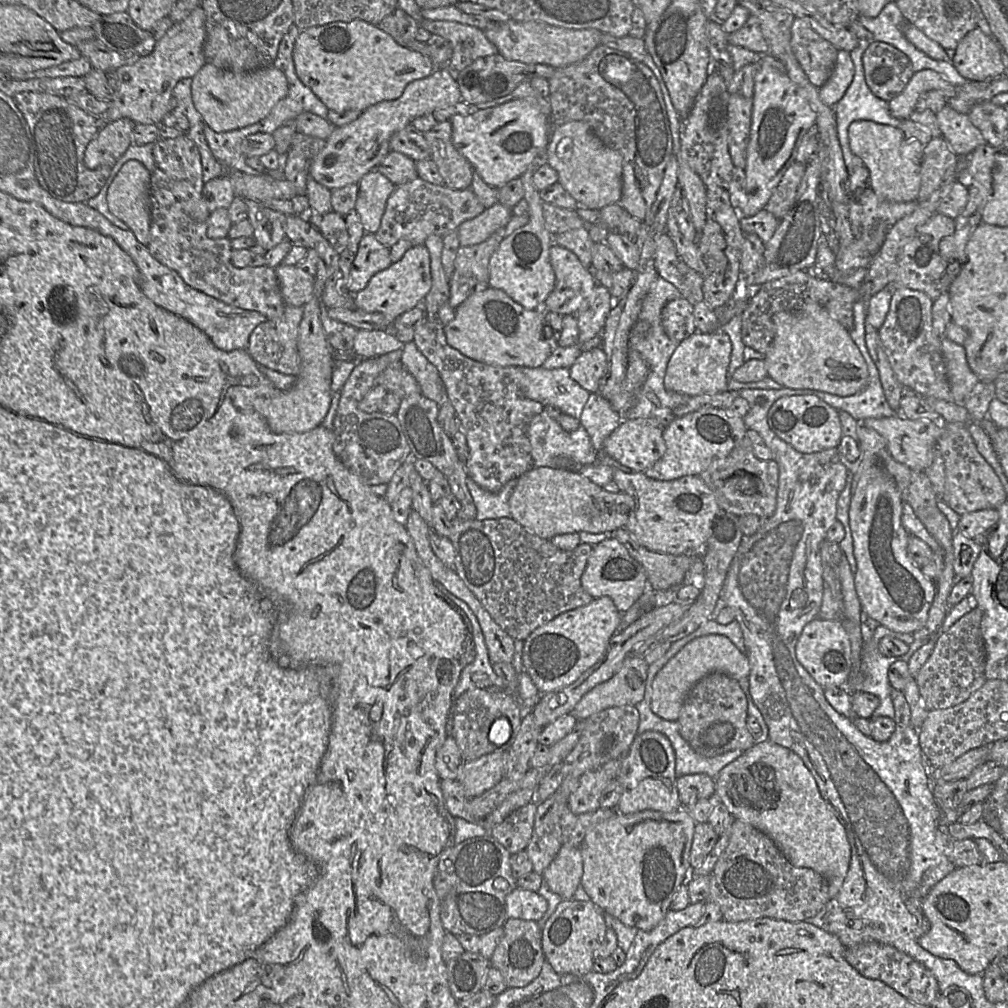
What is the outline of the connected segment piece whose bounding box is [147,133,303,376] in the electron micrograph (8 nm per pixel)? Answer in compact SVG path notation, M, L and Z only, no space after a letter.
M187 133L174 139L158 139L153 143L154 169L150 181L151 224L149 252L159 262L175 270L186 284L228 305L256 311L267 317L251 332L246 352L258 365L277 372L297 376L301 368L298 352L299 325L303 306L286 306L275 268L268 266L237 268L231 261L231 239L211 239L207 235L210 212L203 197L203 170L201 156L196 144Z

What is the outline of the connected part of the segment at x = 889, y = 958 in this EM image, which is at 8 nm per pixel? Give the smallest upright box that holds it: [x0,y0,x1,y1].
[844,941,938,1006]

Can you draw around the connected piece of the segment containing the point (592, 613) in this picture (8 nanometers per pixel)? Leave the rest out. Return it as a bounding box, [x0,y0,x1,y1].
[522,596,622,693]

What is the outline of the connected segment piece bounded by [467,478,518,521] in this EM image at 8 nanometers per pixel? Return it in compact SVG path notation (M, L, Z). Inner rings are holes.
M468 478L467 486L476 506L475 519L483 521L511 517L509 499L517 483L518 478L511 479L498 492L491 493Z

